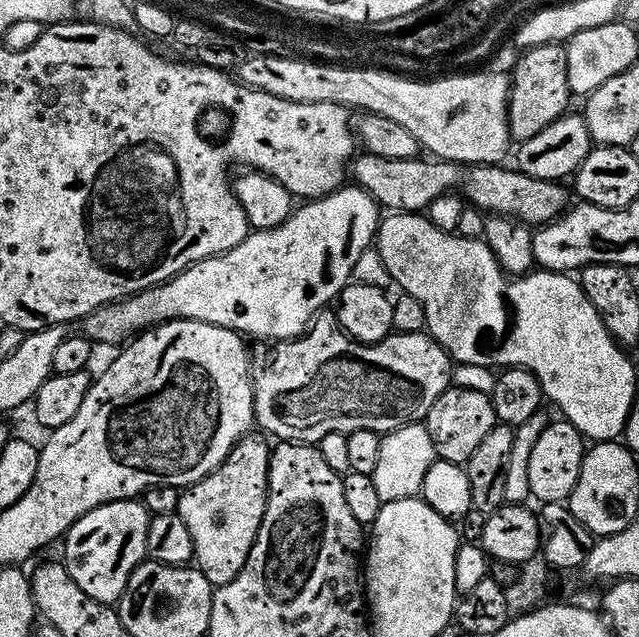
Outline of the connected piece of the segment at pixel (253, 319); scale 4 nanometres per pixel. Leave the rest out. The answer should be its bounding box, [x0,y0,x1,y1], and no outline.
[83,183,379,345]

